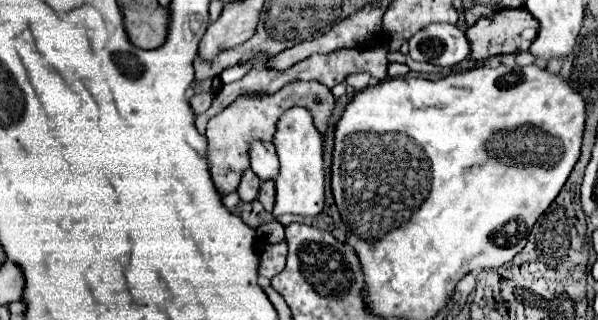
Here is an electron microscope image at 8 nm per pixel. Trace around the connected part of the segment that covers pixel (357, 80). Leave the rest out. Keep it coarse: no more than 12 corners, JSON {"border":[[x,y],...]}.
{"border":[[352,74],[348,86],[364,90],[370,86],[370,74]]}

